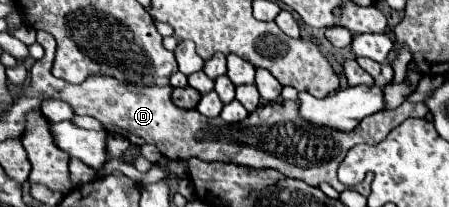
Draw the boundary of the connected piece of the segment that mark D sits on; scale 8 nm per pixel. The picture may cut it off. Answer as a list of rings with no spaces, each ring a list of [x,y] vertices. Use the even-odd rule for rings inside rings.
[[[37,31],[37,43],[45,49],[45,55],[31,67],[31,85],[23,89],[23,95],[27,97],[63,99],[73,107],[75,115],[91,115],[99,119],[107,133],[119,133],[131,139],[133,145],[153,143],[167,159],[173,161],[203,157],[203,161],[229,161],[253,169],[271,167],[287,177],[307,181],[313,187],[325,181],[335,191],[347,189],[337,179],[337,167],[351,147],[359,143],[377,145],[401,121],[409,117],[425,117],[429,113],[425,103],[405,101],[393,111],[379,111],[361,119],[357,129],[349,133],[337,133],[333,129],[321,129],[309,125],[307,121],[301,121],[301,117],[297,117],[297,101],[275,101],[257,107],[241,123],[225,123],[221,117],[209,119],[197,113],[197,109],[179,109],[171,101],[171,87],[139,87],[101,75],[89,77],[85,79],[85,83],[79,85],[57,79],[51,73],[55,57],[53,35],[49,35],[47,31]]]

